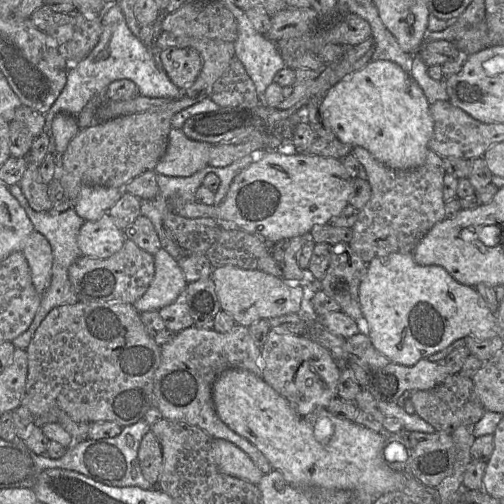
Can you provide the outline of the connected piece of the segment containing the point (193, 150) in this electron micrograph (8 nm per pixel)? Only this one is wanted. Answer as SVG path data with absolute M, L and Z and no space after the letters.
M171 129L165 154L156 165L157 174L189 177L208 165L213 145L189 140L180 129Z

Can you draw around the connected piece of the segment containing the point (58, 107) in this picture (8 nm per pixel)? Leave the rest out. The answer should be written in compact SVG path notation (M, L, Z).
M106 4L106 11L101 17L101 23L102 33L98 44L82 61L69 68L65 87L47 113L45 113L44 132L49 136L51 134L52 121L58 114L75 116L80 129L93 125L95 123L96 110L101 104L99 100L100 94L106 92L109 84L114 81L131 80L136 84L139 95L148 98L166 98L172 100L177 98L180 93L180 89L170 81L164 70L158 69L152 54L152 48L149 49L143 45L140 39L130 31L122 9L118 4Z

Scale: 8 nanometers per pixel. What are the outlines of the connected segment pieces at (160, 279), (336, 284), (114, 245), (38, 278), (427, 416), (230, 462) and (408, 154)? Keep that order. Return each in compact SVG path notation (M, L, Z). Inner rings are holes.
M160 249L154 255L155 274L148 290L140 297L133 307L139 313L158 311L172 304L187 288L179 263L166 250Z
M347 243L331 245L331 259L320 288L339 306L340 311L354 320L365 319L359 302L359 284L367 264Z
M108 214L95 221L85 221L77 235L82 256L91 258L109 258L120 251L125 241L123 230Z
M32 231L22 252L30 268L33 286L38 294L43 295L49 287L52 275L51 245L41 233Z
M461 374L450 375L430 390L411 390L409 400L413 403L416 414L438 432L451 433L459 426L474 425L485 413L472 379Z
M223 439L212 440L211 460L220 472L254 485L258 485L264 475L244 451Z
M388 60L370 61L362 69L345 77L325 93L321 112L342 143L367 149L377 160L390 168L414 169L422 166L426 160L428 143L434 132L430 104L420 85L397 63Z

